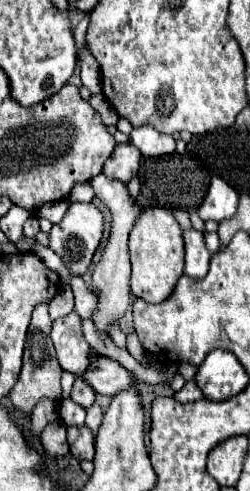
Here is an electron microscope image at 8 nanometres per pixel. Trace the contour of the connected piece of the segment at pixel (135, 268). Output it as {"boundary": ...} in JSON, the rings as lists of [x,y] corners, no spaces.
{"boundary":[[[145,208],[129,234],[131,292],[147,302],[163,302],[183,276],[183,230],[167,208]]]}

